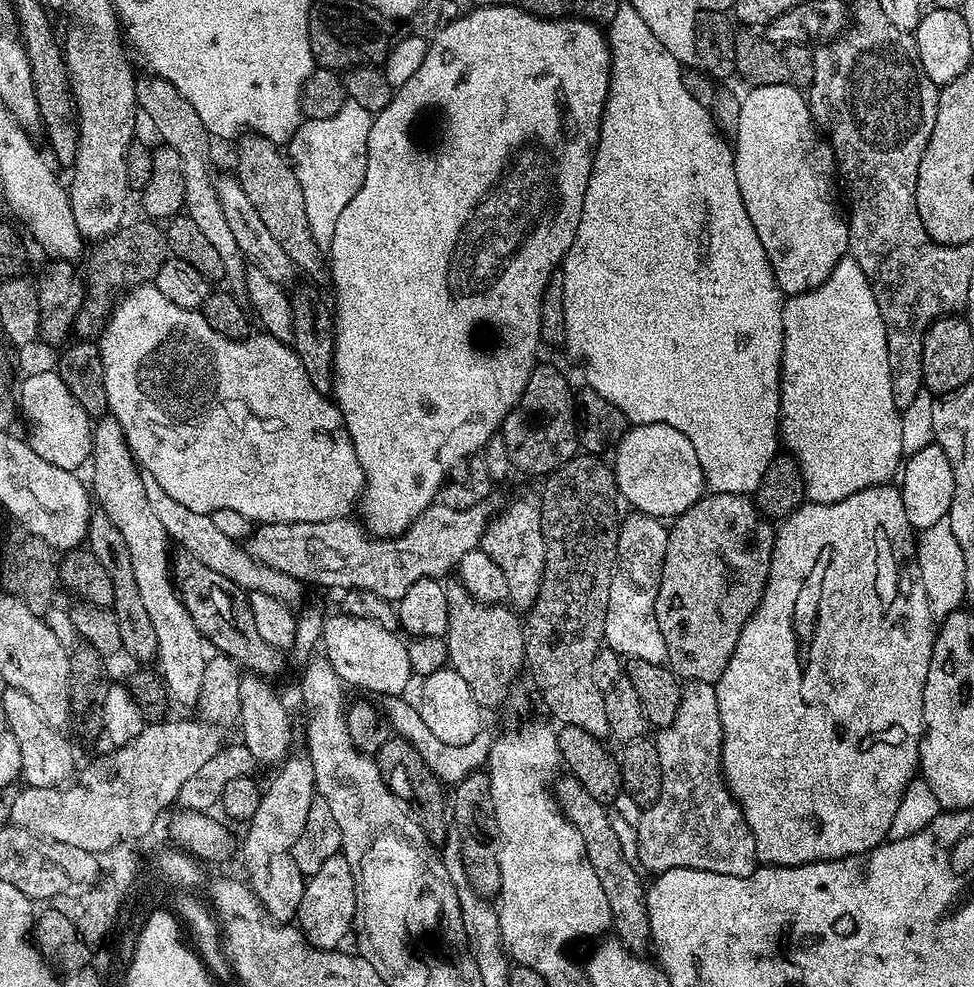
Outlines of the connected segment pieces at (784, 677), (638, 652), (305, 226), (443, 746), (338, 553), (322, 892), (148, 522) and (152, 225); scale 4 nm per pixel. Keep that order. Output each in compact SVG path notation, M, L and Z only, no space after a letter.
M889 482L870 486L866 490L858 490L858 494L850 494L850 498L842 498L842 502L833 504L814 504L804 502L782 520L776 528L774 554L770 562L770 574L764 584L764 593L754 610L754 614L742 626L742 634L738 634L738 646L734 646L734 654L730 654L730 662L726 662L726 670L716 679L716 697L718 698L718 714L722 718L724 733L720 743L720 766L724 769L724 783L732 791L732 797L740 803L744 820L754 834L756 858L761 865L793 868L799 864L814 864L818 860L840 860L844 856L857 856L877 848L879 844L888 840L890 822L894 822L894 813L898 810L898 802L902 802L902 794L906 786L917 775L920 762L920 738L924 734L924 703L922 694L926 686L926 670L930 670L930 654L934 650L934 642L938 631L938 624L931 614L930 602L920 581L919 566L916 563L916 539L912 523L906 518L906 506L902 502L902 494L895 483Z
M629 511L628 517L620 520L620 533L618 534L618 550L616 551L616 569L612 572L610 582L610 610L606 616L605 634L607 641L614 652L621 658L628 660L641 660L664 664L667 661L666 638L662 638L662 630L658 630L656 617L656 599L658 586L662 578L662 562L666 558L666 542L668 541L668 528L657 517L648 516L645 512Z
M244 134L239 137L240 149L236 152L236 168L242 189L258 210L271 237L289 255L290 262L301 273L309 276L311 283L324 286L330 280L330 268L322 257L322 250L310 234L310 218L306 218L306 198L302 198L302 186L298 186L298 174L292 168L289 157L264 136Z
M389 696L383 703L382 711L388 717L389 729L406 742L410 742L410 746L414 746L414 750L422 754L422 762L426 762L426 766L430 766L433 774L445 785L455 786L471 772L479 772L487 765L488 757L492 755L494 739L493 733L488 733L488 730L481 730L471 742L466 742L466 746L450 746L450 742L438 742L438 738L430 734L426 722L422 722L422 714L415 703L407 704L400 696Z
M433 502L405 532L391 538L374 538L363 523L352 521L352 518L261 524L247 537L246 551L260 564L282 570L309 585L370 590L370 594L378 594L378 598L398 602L414 582L422 582L422 578L440 580L447 577L447 572L460 565L468 552L479 549L488 521L494 515L490 505L485 502L466 510L450 510L450 506Z
M342 854L326 858L314 875L307 877L296 920L304 937L313 948L336 950L341 947L344 935L351 933L356 919L356 887L350 862Z
M105 414L95 421L92 430L91 468L91 495L94 497L99 511L106 513L110 518L110 522L114 522L114 526L118 526L122 538L126 538L126 550L130 550L130 562L134 562L134 579L138 581L138 591L142 594L146 614L150 614L150 623L154 626L155 636L158 637L156 660L158 665L160 664L159 675L164 681L169 697L175 703L177 700L180 704L195 706L198 702L198 694L202 694L202 674L206 671L206 662L209 658L209 653L204 652L206 641L204 635L194 626L194 618L190 618L186 606L180 601L178 589L174 583L174 576L170 571L170 551L168 552L170 541L168 534L162 526L162 522L158 522L158 514L154 514L154 510L150 506L145 477L137 465L136 457L132 455L131 449L128 448L122 426L111 414Z
M140 218L137 224L125 223L116 232L106 236L93 248L94 252L84 269L85 298L78 312L75 333L95 337L107 321L119 290L129 291L140 284L155 281L158 270L169 259L168 234L159 223Z

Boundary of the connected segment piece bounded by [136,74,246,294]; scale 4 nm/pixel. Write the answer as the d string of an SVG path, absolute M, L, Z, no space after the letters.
M153 74L141 75L136 82L136 102L141 113L152 119L156 132L167 147L178 150L178 158L182 158L182 178L186 182L184 206L186 214L201 228L202 234L218 250L224 267L224 280L236 294L245 291L246 257L234 240L233 231L222 214L222 204L218 200L216 189L217 177L212 176L212 144L202 118L198 118L198 110L178 94L178 90L161 76Z

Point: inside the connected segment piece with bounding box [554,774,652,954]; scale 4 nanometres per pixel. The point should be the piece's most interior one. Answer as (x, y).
(628, 898)

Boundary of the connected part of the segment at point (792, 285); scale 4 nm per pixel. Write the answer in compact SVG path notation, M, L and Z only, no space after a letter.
M761 84L749 87L748 93L743 93L738 114L738 130L734 137L734 155L736 157L736 177L738 178L738 190L742 194L742 202L750 222L754 222L754 230L758 234L758 242L762 242L762 250L766 250L766 258L772 267L772 273L776 279L776 285L781 293L788 296L797 296L800 292L809 292L816 288L834 270L838 261L845 259L848 252L848 221L845 213L836 205L836 188L838 192L838 180L836 167L836 155L832 152L832 146L818 131L816 121L812 119L812 112L808 109L805 93L795 84L775 84L774 86L762 86Z

